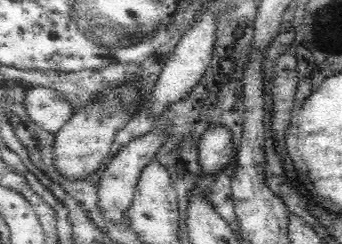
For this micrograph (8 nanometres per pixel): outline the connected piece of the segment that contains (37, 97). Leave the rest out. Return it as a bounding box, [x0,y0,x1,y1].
[23,87,73,135]

